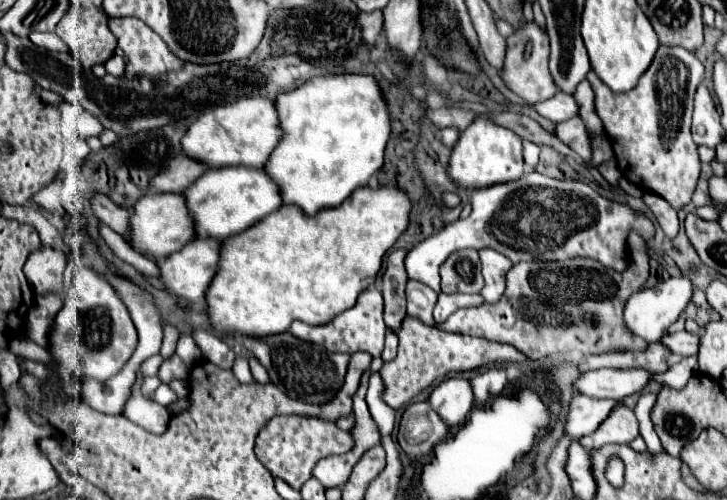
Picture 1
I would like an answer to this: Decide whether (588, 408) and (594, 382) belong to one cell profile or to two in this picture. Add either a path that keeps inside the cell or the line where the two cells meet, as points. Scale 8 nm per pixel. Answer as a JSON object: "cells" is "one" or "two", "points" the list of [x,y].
{"cells":"two","points":[[575,395],[587,396],[592,398],[611,398],[612,400],[618,402]]}

